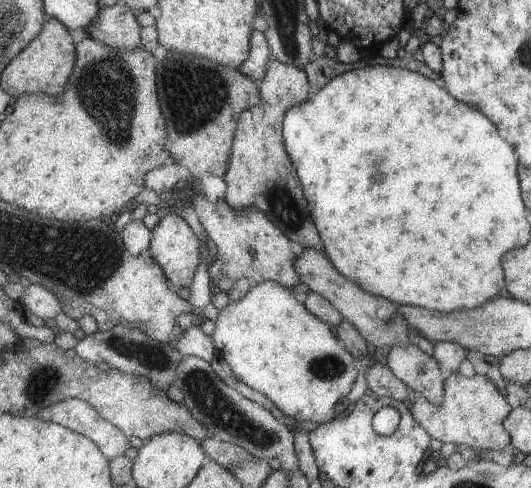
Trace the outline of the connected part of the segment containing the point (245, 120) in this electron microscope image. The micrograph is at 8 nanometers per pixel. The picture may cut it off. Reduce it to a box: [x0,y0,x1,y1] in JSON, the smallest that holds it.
[224,57,324,251]

